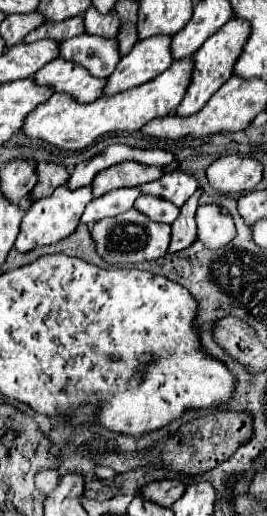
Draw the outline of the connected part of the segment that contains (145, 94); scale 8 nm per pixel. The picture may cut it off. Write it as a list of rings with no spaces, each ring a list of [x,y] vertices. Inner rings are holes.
[[[184,58],[172,62],[172,66],[166,72],[162,72],[152,82],[146,82],[140,88],[136,86],[132,90],[126,90],[124,94],[114,94],[112,98],[98,98],[96,102],[90,104],[78,104],[70,100],[66,94],[52,94],[50,100],[40,104],[36,110],[32,110],[32,114],[26,116],[22,124],[22,134],[26,138],[44,140],[60,150],[74,152],[90,146],[102,134],[140,130],[150,120],[164,118],[176,112],[176,106],[182,102],[186,88],[190,84],[190,72],[192,60]]]

